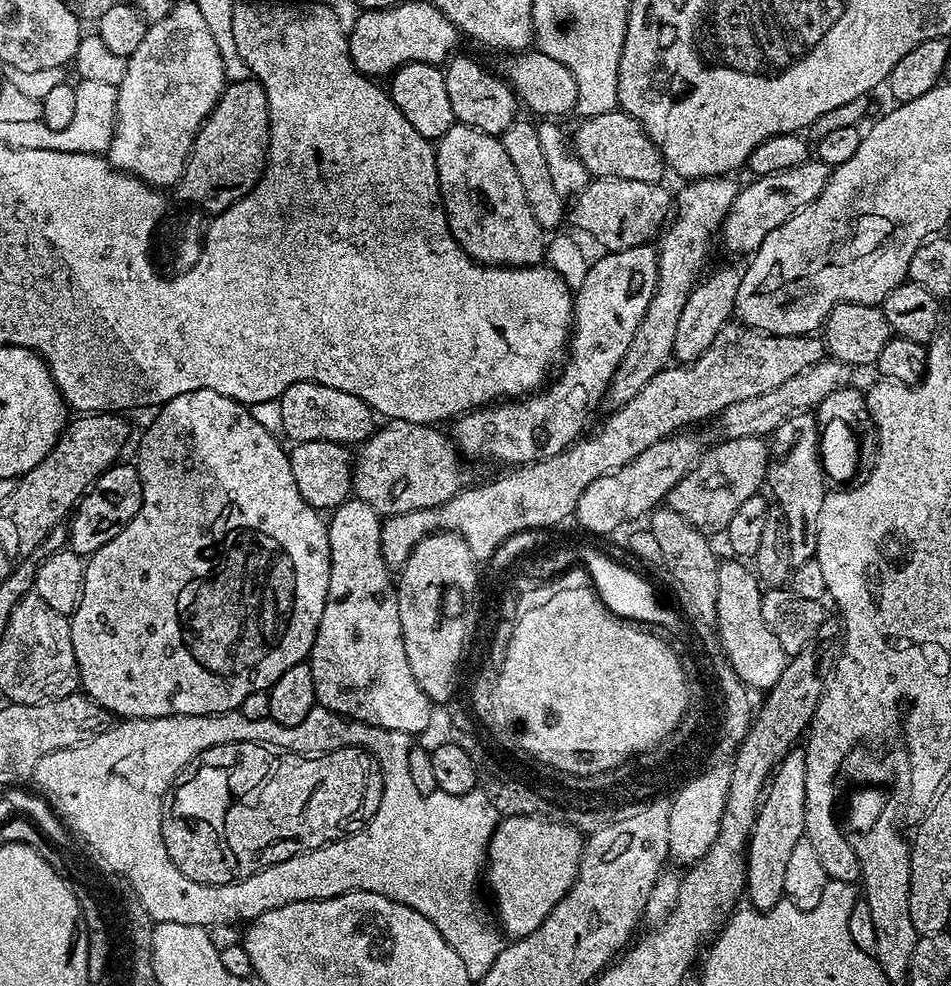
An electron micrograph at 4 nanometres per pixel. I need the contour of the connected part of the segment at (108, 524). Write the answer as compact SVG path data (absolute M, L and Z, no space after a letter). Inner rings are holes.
M117 462L103 472L92 487L80 497L67 521L68 543L71 551L82 557L93 556L106 542L113 540L138 514L142 506L142 482L135 463Z

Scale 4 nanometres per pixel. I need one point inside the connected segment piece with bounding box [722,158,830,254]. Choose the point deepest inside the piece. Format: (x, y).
(766, 202)

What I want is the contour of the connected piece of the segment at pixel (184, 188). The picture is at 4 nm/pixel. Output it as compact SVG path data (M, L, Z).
M255 78L231 81L194 138L184 172L174 192L188 203L185 205L195 206L205 213L226 211L260 181L264 163L268 160L269 138L266 90Z

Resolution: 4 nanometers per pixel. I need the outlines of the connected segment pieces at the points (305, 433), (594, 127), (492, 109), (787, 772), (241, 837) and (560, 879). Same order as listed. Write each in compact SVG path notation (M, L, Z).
M313 380L294 382L294 386L280 395L279 402L284 436L292 442L325 440L345 446L359 446L378 427L377 417L372 408L362 402L362 398L354 398L354 394L346 394L346 390L334 390L334 386L322 386Z
M623 110L590 116L579 121L576 133L571 133L576 157L586 166L592 178L626 178L634 182L661 183L665 178L664 156L654 146L646 130L631 114Z
M456 54L443 65L444 77L446 78L446 94L450 98L450 106L454 109L454 118L456 123L465 124L467 128L478 130L487 136L497 138L504 135L504 131L518 119L518 101L508 81L496 76L488 68L483 68L472 56L460 56Z
M793 746L776 765L760 801L760 810L748 839L744 861L746 900L757 910L767 910L785 899L786 865L790 850L805 839L806 826L806 754L803 747Z
M226 742L222 746L202 750L198 764L221 768L228 773L232 801L226 810L224 833L235 871L240 874L261 872L278 862L286 862L286 858L294 858L303 852L321 848L332 840L340 840L350 832L357 832L370 822L370 818L374 818L382 802L384 779L380 763L371 752L359 746L333 748L323 754L308 755L284 750L277 755L275 751L254 742Z
M547 815L542 816L506 816L496 825L492 841L488 844L486 853L486 884L488 880L488 888L492 891L492 896L496 899L496 916L500 919L499 927L505 933L509 932L509 937L519 938L529 936L534 930L538 930L538 926L542 926L542 922L546 918L546 914L550 914L550 910L554 910L554 906L558 904L560 899L568 893L570 886L574 882L574 878L578 874L578 866L580 865L580 855L584 852L585 837L581 833L581 829L575 823L567 823L563 819L548 820Z

